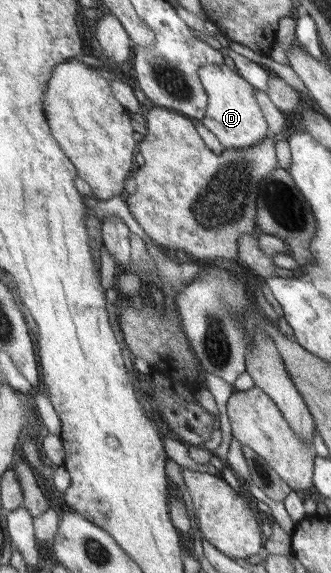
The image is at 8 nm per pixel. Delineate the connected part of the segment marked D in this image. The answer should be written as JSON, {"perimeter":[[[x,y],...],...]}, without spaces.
{"perimeter":[[[225,64],[200,67],[197,76],[208,95],[204,117],[199,121],[217,136],[226,150],[237,150],[257,144],[266,133],[266,121],[255,97],[255,89],[236,70]]]}

